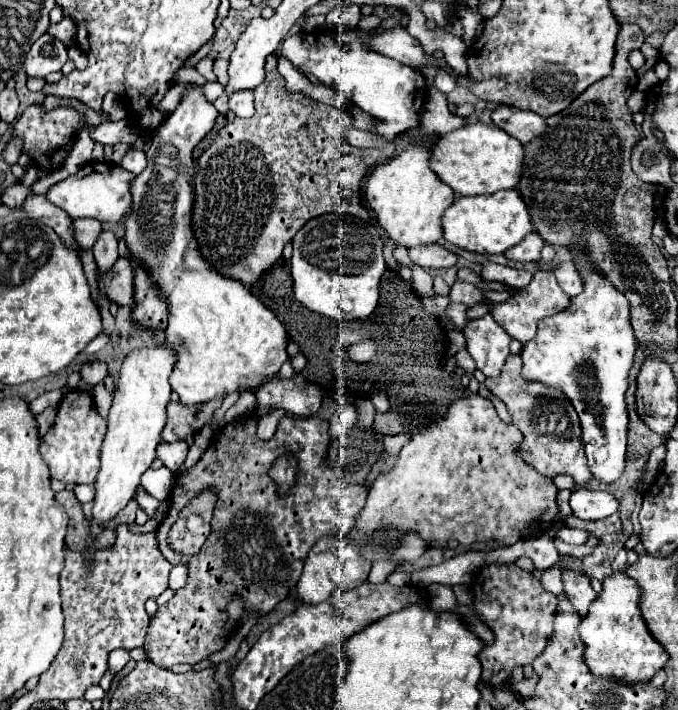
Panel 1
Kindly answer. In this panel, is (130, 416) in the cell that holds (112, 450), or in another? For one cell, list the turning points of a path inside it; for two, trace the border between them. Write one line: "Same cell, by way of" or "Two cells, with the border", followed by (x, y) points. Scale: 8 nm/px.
Same cell, by way of (122, 433)

